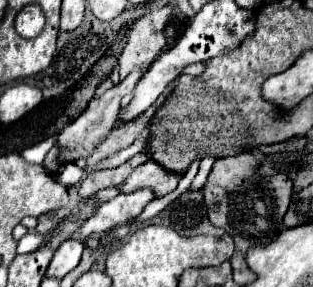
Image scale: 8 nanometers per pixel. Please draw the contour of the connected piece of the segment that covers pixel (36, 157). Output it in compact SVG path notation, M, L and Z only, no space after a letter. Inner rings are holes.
M55 136L45 138L45 140L41 140L41 142L25 148L25 150L21 152L21 156L23 156L27 162L31 162L31 164L41 164L43 158L47 156L47 152L53 148L53 144L55 144Z

